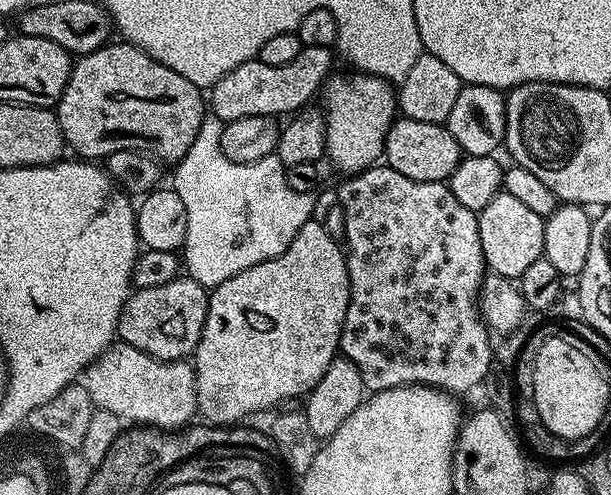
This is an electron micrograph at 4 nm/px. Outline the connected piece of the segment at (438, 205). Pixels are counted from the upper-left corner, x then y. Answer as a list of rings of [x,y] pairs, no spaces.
[[[383,163],[348,176],[346,180],[347,182],[339,189],[339,201],[343,204],[344,238],[342,237],[342,240],[345,242],[351,294],[349,295],[349,307],[345,311],[345,323],[341,331],[339,348],[342,356],[353,362],[357,371],[361,373],[364,390],[380,393],[383,389],[392,389],[402,385],[429,385],[445,393],[460,395],[459,393],[469,392],[474,385],[482,386],[488,380],[493,362],[491,362],[492,334],[481,316],[481,290],[488,268],[481,251],[481,233],[477,214],[458,202],[457,197],[451,191],[450,184],[442,181],[405,179],[401,171],[393,171]]]

